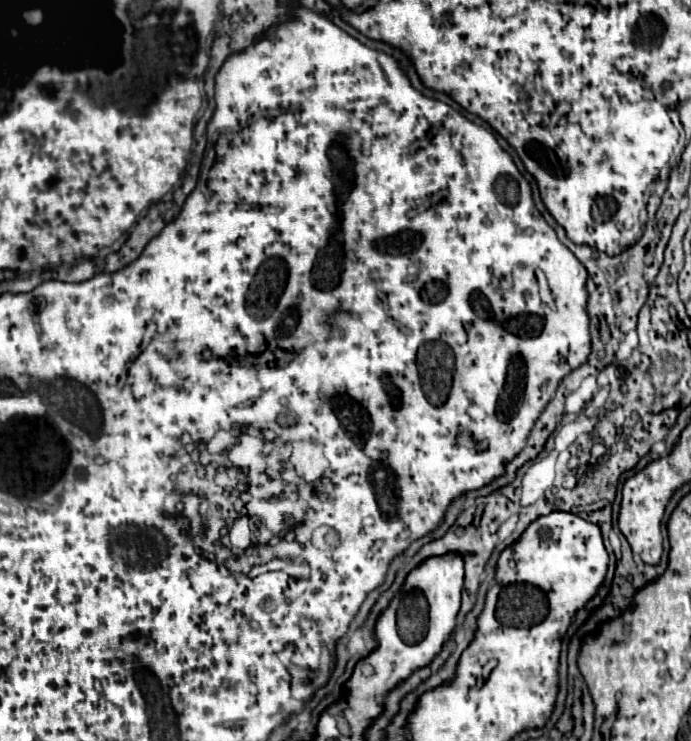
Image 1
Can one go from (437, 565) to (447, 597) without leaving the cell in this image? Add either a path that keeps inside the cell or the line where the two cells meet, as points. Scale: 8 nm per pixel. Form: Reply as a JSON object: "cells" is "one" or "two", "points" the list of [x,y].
{"cells":"one","points":[[440,584]]}

